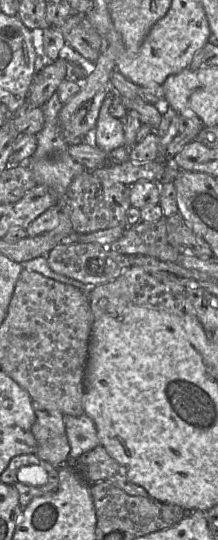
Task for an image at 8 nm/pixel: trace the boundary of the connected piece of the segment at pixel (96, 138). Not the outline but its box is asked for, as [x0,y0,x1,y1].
[89,92,125,153]

